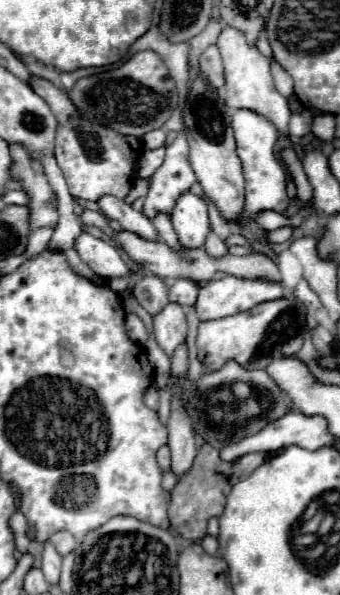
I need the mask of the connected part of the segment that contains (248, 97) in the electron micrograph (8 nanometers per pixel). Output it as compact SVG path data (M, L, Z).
M225 27L221 31L217 47L221 51L223 67L225 67L223 101L231 109L257 111L261 117L269 119L269 123L273 123L277 127L279 135L285 135L287 127L289 127L289 119L291 119L291 109L289 109L287 99L273 85L269 61L259 53L257 47L249 47L247 41L245 41L245 37L237 29L233 29L233 27Z

